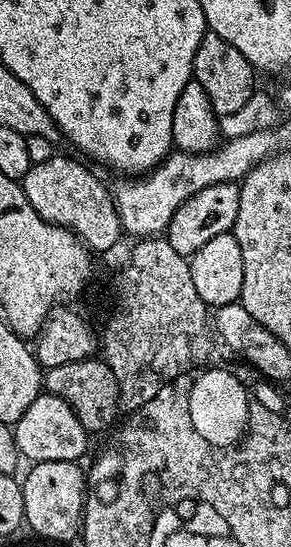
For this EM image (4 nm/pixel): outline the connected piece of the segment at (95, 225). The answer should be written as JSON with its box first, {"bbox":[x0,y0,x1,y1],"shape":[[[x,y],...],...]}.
{"bbox":[20,154,123,254],"shape":[[[56,154],[52,158],[48,158],[48,162],[31,164],[28,174],[24,174],[20,183],[28,202],[32,202],[32,210],[36,210],[36,214],[40,214],[40,218],[44,218],[49,224],[67,228],[90,249],[91,253],[99,254],[98,252],[106,252],[109,248],[116,247],[118,239],[123,239],[120,214],[114,205],[111,189],[108,186],[106,188],[101,178],[92,169],[85,168],[81,164],[81,162],[83,163],[81,159],[78,160],[73,160],[70,156]]]}

